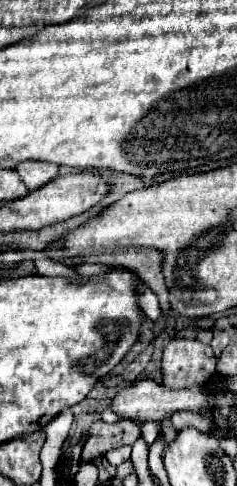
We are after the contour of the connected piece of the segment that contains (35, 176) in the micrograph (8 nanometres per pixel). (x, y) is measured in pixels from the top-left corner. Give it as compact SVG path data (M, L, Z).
M25 161L25 163L17 165L17 173L21 175L21 179L29 187L29 191L35 191L35 189L41 189L43 185L47 185L49 181L53 181L61 173L61 167L57 167L53 163L41 163L41 161L27 163Z

